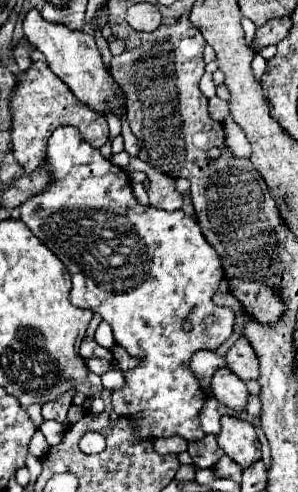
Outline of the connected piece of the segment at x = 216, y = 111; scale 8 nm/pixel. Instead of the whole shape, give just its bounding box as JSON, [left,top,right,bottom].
[209,97,229,121]

